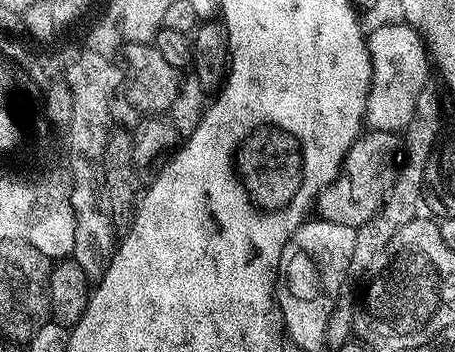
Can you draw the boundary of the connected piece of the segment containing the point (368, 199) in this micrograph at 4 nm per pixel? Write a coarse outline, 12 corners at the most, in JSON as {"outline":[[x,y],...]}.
{"outline":[[363,132],[317,216],[357,230],[396,174],[398,133]]}

